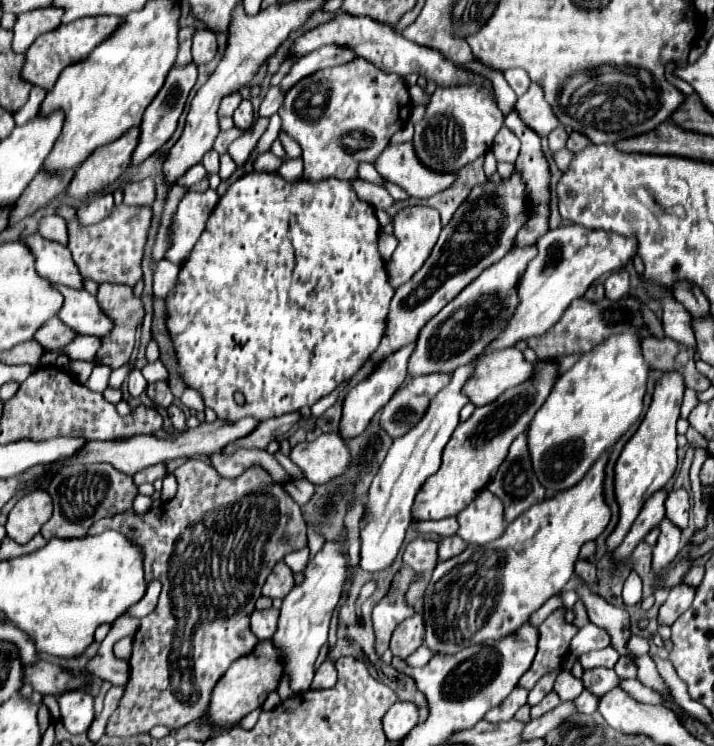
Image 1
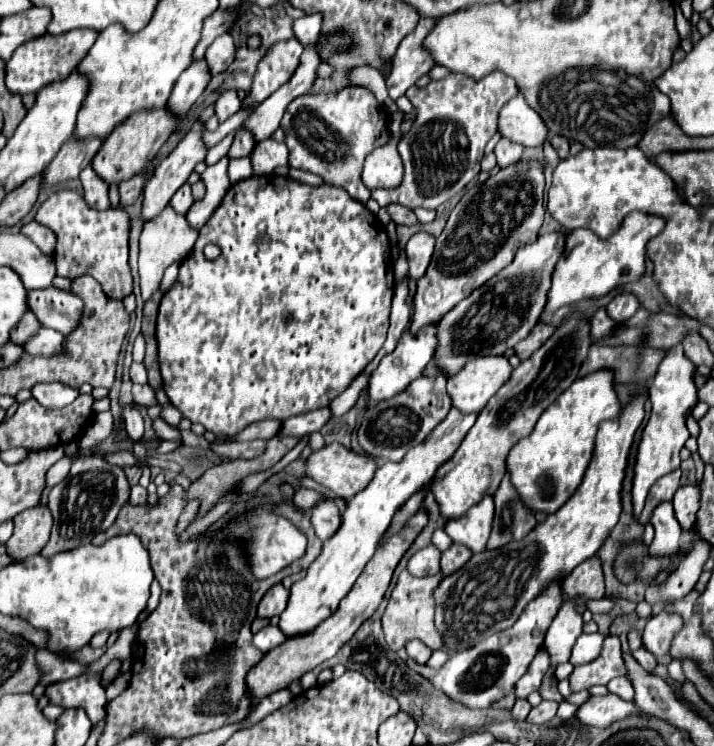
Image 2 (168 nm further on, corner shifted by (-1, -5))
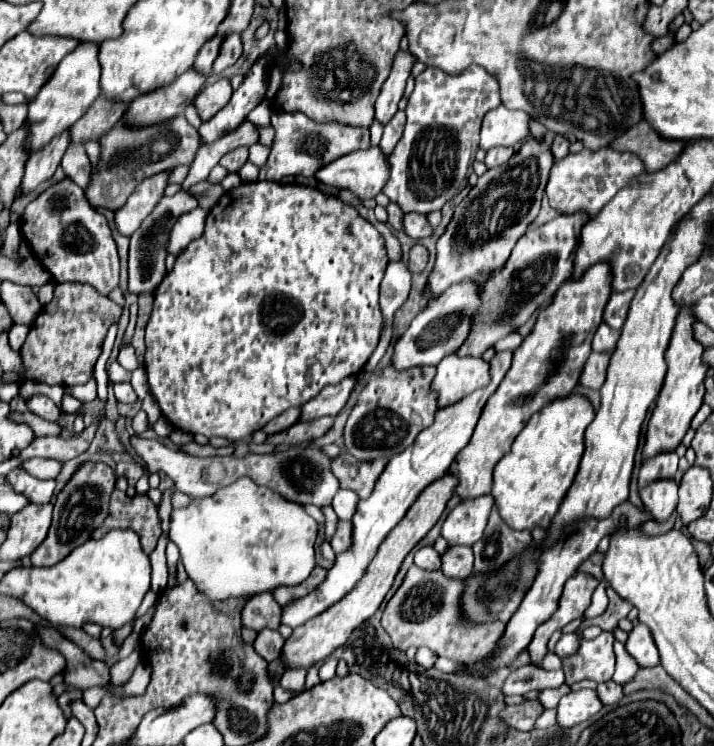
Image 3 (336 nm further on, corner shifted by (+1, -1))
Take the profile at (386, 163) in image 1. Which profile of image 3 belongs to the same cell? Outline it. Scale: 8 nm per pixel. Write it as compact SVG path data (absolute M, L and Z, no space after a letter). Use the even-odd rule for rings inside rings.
M379 147L347 153L315 173L319 183L353 191L359 199L375 197L389 177L389 161Z

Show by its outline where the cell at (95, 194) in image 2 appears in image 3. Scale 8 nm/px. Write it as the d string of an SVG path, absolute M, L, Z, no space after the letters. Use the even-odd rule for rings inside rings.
M69 145L65 151L65 157L61 161L61 167L69 179L73 179L79 187L89 185L89 173L91 173L91 161L83 149L83 145Z

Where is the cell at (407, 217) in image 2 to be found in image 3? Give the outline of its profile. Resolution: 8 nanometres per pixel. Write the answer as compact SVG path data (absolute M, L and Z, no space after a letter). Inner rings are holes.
M409 213L409 215L405 215L403 223L405 223L405 233L413 239L423 239L423 237L429 237L433 233L433 227L429 225L425 215Z

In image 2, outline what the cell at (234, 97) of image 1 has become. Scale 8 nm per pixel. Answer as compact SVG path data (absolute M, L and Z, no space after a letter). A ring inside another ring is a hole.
M225 89L217 103L215 103L215 115L219 121L225 121L229 119L233 113L237 113L241 109L241 99L237 97L237 91L235 89Z

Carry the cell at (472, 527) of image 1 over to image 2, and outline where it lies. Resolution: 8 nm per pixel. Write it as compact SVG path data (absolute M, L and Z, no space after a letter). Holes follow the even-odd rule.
M487 495L483 497L481 503L473 505L463 517L451 519L445 525L447 535L465 547L469 547L473 553L479 553L485 549L489 535L491 535L491 525L493 525L493 497Z

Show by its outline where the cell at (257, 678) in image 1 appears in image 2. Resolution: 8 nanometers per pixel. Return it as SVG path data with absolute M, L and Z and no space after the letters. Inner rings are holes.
M419 509L417 517L413 517L399 535L391 537L383 547L379 547L375 551L373 559L365 565L365 569L359 575L359 579L355 581L353 589L341 601L339 609L333 613L333 617L323 621L319 625L319 629L313 629L311 633L305 633L305 635L289 637L285 643L281 643L279 647L271 649L269 653L265 653L263 659L257 665L253 665L253 669L249 669L249 673L247 673L249 697L251 699L263 699L265 695L271 695L271 693L275 693L275 691L279 691L283 687L289 687L303 673L307 673L313 667L317 667L319 663L331 659L339 651L339 647L353 637L353 633L359 629L359 625L375 613L375 609L379 607L379 603L383 599L383 593L387 591L387 587L391 583L391 575L393 575L399 559L409 549L409 545L415 541L415 537L425 527L425 523L427 523L427 513L423 509Z

